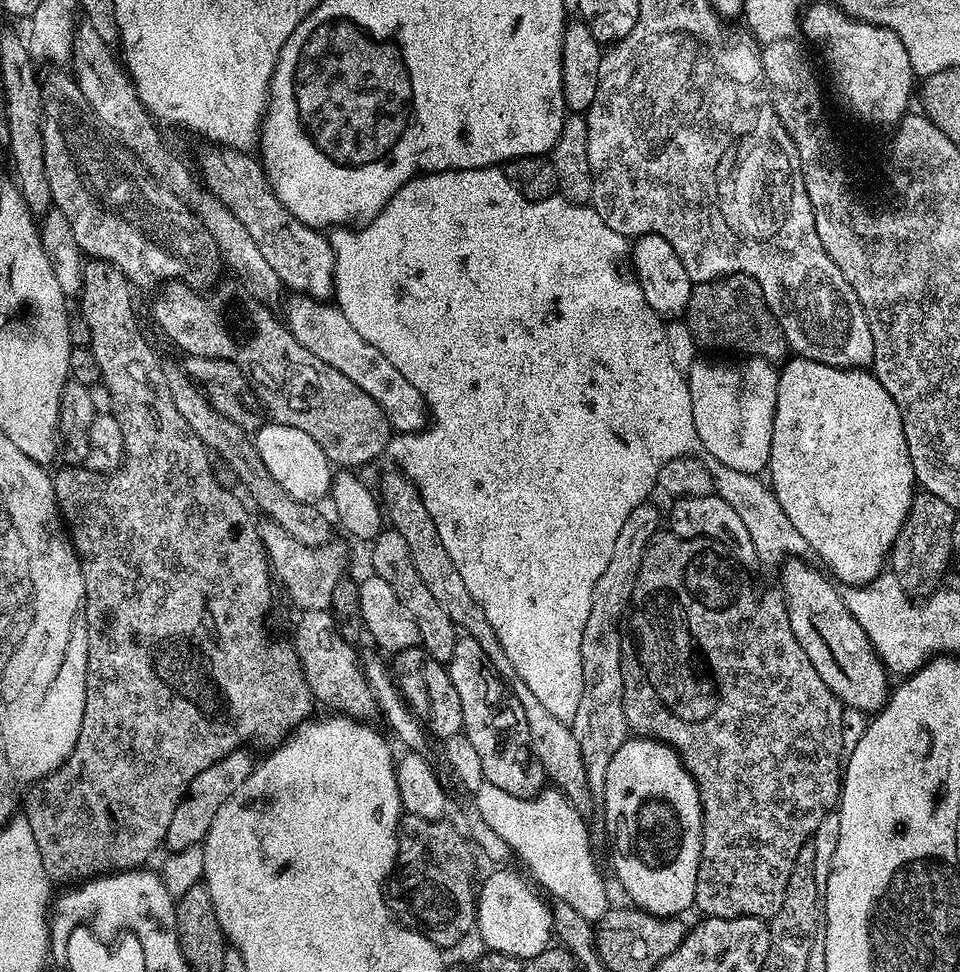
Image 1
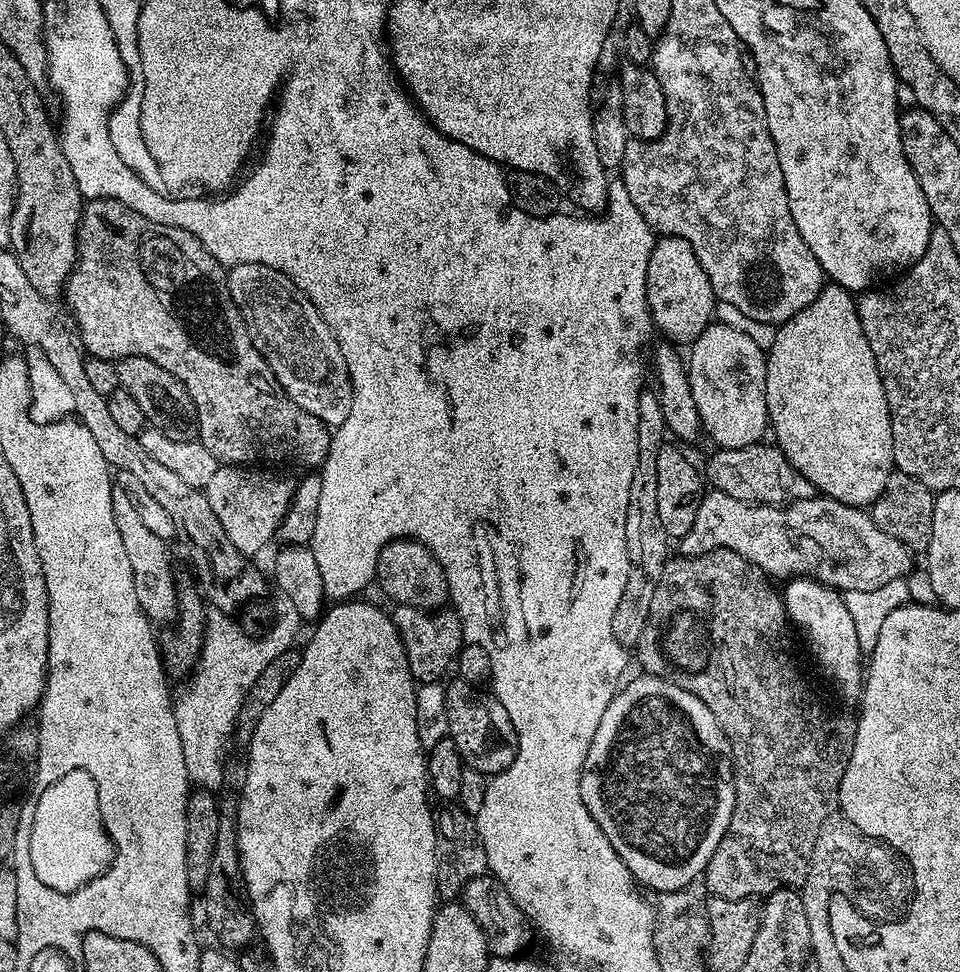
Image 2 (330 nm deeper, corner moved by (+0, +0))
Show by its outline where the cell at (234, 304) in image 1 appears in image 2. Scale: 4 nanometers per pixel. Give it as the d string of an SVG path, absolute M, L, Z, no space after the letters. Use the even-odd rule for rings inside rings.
M105 196L89 199L80 212L80 231L76 234L76 265L72 267L62 296L63 299L68 299L68 308L72 311L73 318L76 319L77 329L75 328L75 331L78 333L79 343L89 357L97 356L113 362L124 356L150 358L150 362L162 366L162 370L174 374L174 378L178 378L178 382L186 386L186 394L190 394L194 402L196 430L200 444L206 446L206 450L210 450L210 454L214 454L214 458L221 465L252 466L257 463L256 456L261 456L264 460L273 460L276 464L288 463L293 464L296 468L304 468L300 470L316 470L323 465L332 441L332 432L328 425L314 418L314 414L306 414L306 410L302 410L298 402L285 396L276 381L272 379L270 366L260 353L260 349L256 347L248 321L242 318L238 306L232 300L225 265L219 264L208 252L206 244L194 234L190 234L186 228L166 226L162 222L150 222L150 218L138 214L138 210L130 210L130 206L117 200L108 200Z

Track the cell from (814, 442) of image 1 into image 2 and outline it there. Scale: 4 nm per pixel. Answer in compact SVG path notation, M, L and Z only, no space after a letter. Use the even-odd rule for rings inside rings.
M825 283L824 289L794 318L779 325L774 342L766 349L766 406L776 447L786 454L790 466L811 482L821 496L867 509L882 494L886 478L894 471L894 438L886 390L874 362L874 350L866 342L858 318L856 296L840 284Z

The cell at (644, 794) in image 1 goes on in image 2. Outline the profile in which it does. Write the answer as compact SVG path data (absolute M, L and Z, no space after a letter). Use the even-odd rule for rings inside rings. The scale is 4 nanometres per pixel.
M639 675L634 677L629 684L627 681L617 691L616 697L610 702L610 706L606 706L606 714L602 714L602 722L598 722L594 742L590 742L590 750L586 754L586 762L582 766L580 793L586 810L590 810L594 822L598 822L602 834L606 834L606 838L610 838L610 846L614 846L614 850L622 858L622 862L626 862L626 866L632 871L632 877L645 889L647 889L646 887L653 888L653 893L656 894L678 892L687 889L691 885L688 883L695 876L697 879L703 873L718 846L718 842L722 842L722 838L730 826L730 814L734 810L734 798L736 797L732 747L728 744L728 739L722 734L714 714L710 714L708 707L697 696L690 694L690 690L682 690L682 686L657 676Z

